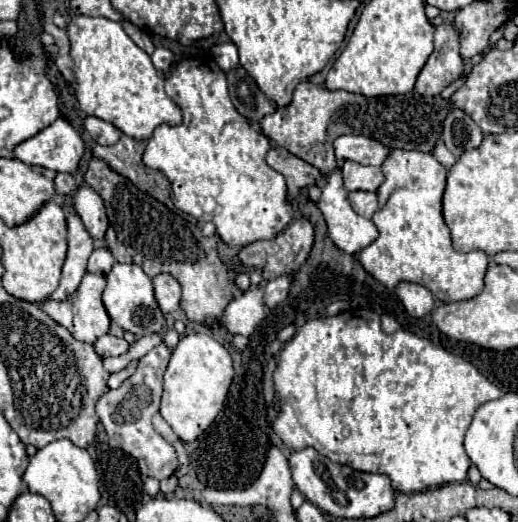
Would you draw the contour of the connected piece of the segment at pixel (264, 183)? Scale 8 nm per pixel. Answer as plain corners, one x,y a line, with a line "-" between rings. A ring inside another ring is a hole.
186,60
178,62
170,68
170,74
166,78
166,94
182,108
184,120
178,126
162,124
154,130
144,150
144,164
166,174
174,194
175,207
194,216
196,220
214,222
218,236
228,246
236,248
242,248
256,240
274,238
278,232
282,232
294,216
292,204
288,204
286,200
284,176
272,170
264,160
266,152
272,148
270,140
244,116
240,116
230,102
226,72
214,60
208,60
204,64
190,64

